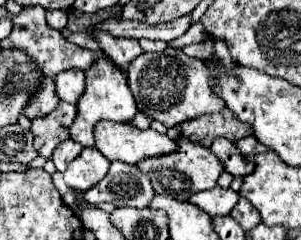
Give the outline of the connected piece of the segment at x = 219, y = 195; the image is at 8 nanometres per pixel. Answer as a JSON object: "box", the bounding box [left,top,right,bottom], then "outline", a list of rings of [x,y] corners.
{"box":[190,187,240,217],"outline":[[[212,187],[208,191],[200,191],[200,193],[192,195],[190,203],[198,205],[206,213],[210,213],[212,217],[218,217],[218,215],[230,215],[230,211],[238,203],[238,199],[240,199],[240,195],[236,191],[232,191],[230,187],[228,189]]]}

